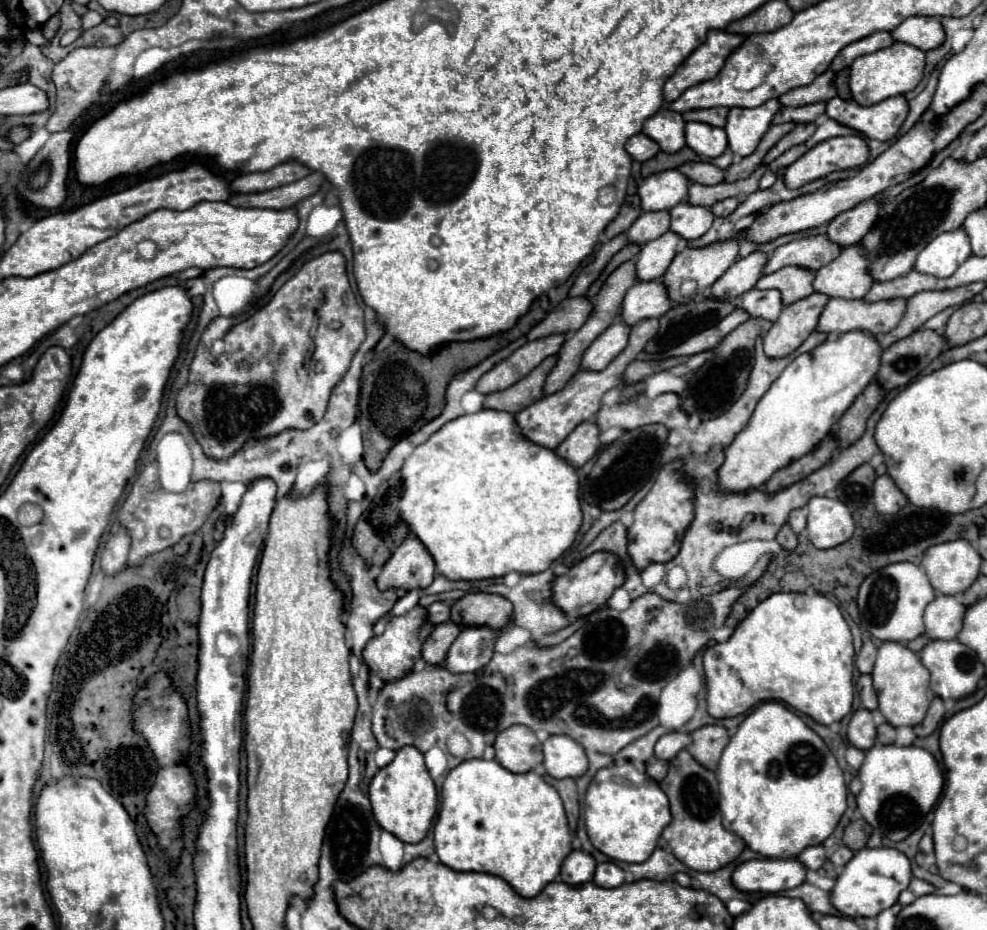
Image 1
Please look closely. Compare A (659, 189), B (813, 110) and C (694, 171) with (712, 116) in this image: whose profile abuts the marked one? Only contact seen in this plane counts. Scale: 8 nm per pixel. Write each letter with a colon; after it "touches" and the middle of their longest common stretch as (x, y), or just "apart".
A: apart
B: apart
C: apart

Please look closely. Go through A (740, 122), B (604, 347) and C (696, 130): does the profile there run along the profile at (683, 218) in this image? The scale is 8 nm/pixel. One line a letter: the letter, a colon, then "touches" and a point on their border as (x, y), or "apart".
A: apart
B: apart
C: apart

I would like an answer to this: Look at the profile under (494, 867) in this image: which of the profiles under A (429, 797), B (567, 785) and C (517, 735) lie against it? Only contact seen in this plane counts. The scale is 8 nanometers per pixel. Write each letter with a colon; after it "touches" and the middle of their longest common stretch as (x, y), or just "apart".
A: touches (436, 811)
B: touches (561, 801)
C: touches (513, 771)

